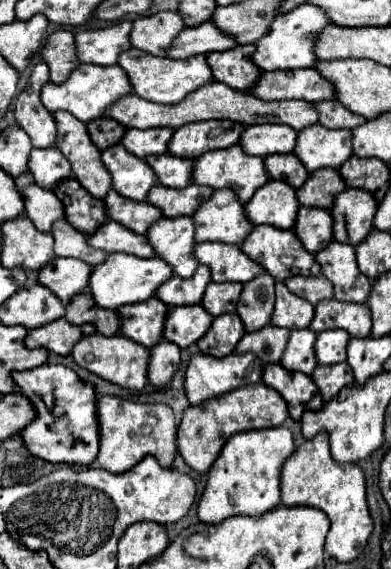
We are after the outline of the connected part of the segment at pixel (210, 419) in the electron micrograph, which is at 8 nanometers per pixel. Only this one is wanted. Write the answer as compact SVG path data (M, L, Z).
M264 383L238 387L236 391L224 393L216 399L208 399L200 405L192 405L184 411L184 417L178 427L178 451L184 457L186 465L190 465L198 473L206 473L212 467L224 443L234 433L280 427L286 417L288 417L288 403Z

